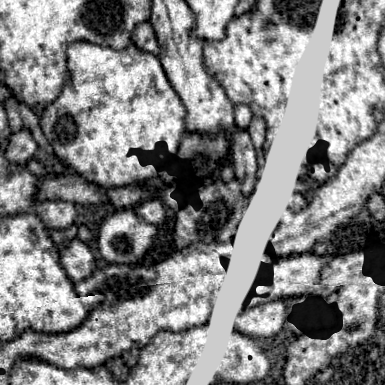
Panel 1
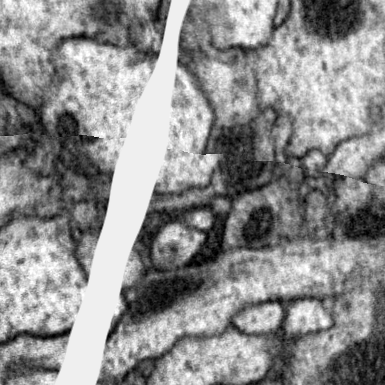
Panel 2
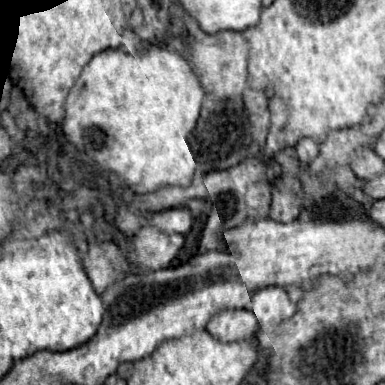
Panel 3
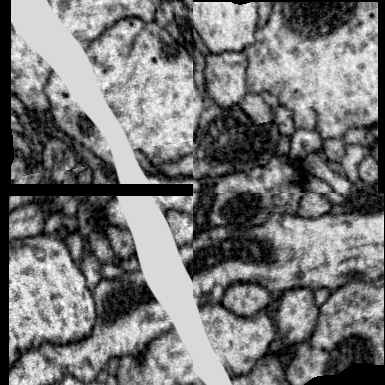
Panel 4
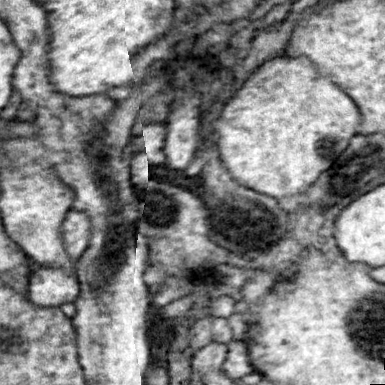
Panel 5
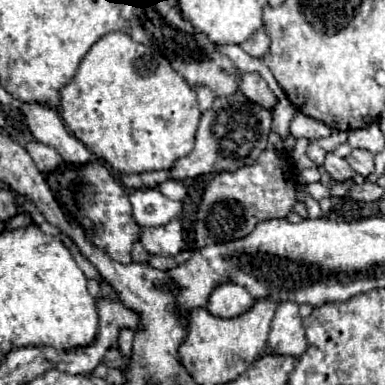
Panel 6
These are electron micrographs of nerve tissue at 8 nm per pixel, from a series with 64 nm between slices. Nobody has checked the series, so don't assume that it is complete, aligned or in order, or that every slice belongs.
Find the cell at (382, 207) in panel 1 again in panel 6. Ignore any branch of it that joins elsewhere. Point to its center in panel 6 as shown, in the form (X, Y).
(338, 168)

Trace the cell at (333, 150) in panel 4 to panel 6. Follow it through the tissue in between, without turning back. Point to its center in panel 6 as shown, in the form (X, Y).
(316, 153)

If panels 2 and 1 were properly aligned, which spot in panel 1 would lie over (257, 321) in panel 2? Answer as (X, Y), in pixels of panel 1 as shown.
(259, 320)

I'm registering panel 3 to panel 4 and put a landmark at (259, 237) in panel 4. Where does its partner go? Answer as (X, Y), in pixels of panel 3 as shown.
(236, 238)

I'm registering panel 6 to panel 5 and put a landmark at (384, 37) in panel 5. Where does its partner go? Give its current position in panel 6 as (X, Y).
(25, 10)

